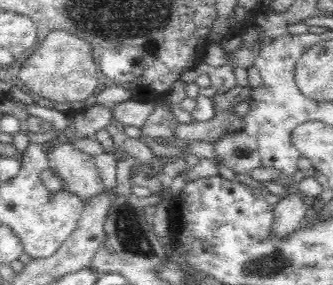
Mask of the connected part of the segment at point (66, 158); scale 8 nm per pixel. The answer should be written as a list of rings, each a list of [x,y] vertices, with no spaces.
[[[49,141],[46,154],[53,172],[61,179],[63,191],[77,195],[84,203],[105,191],[94,156],[77,150],[72,142]]]

